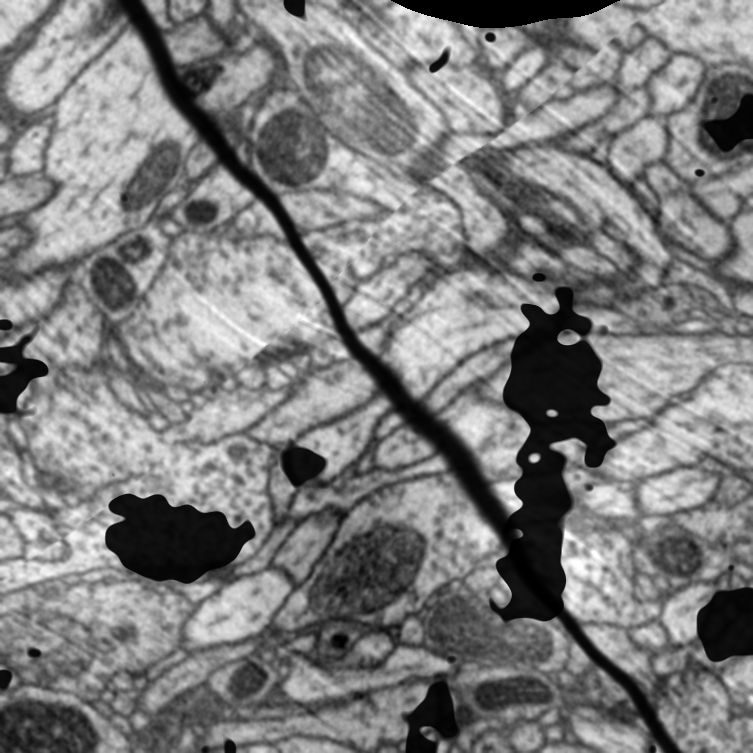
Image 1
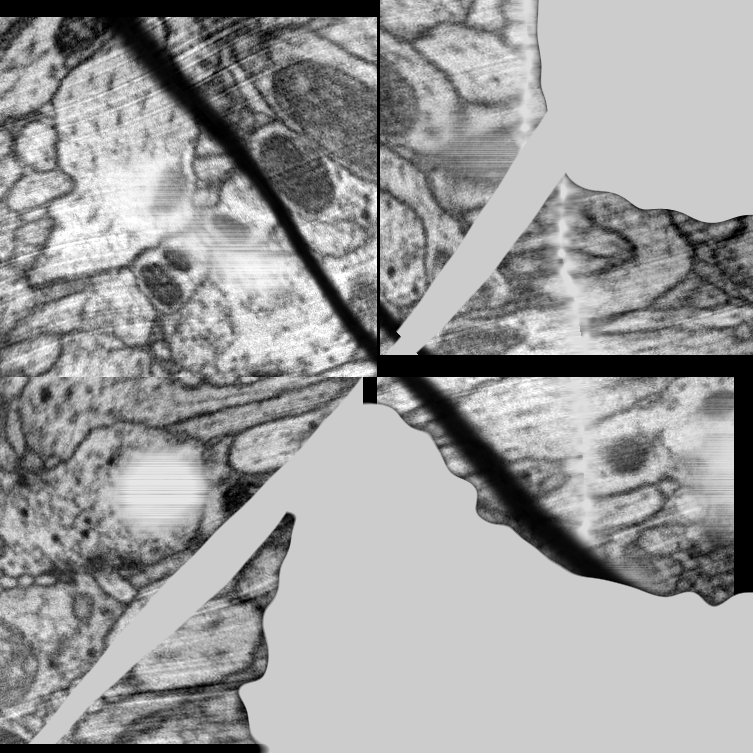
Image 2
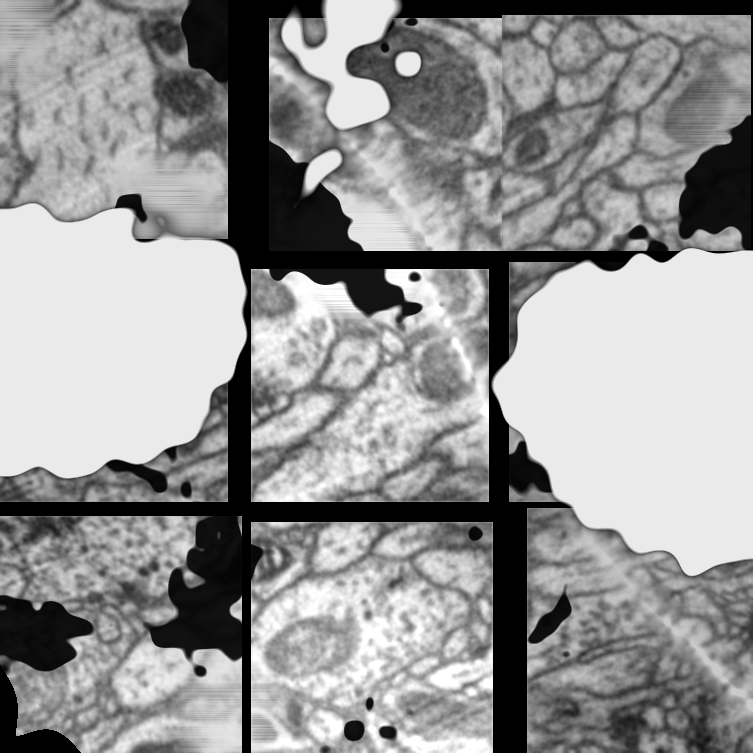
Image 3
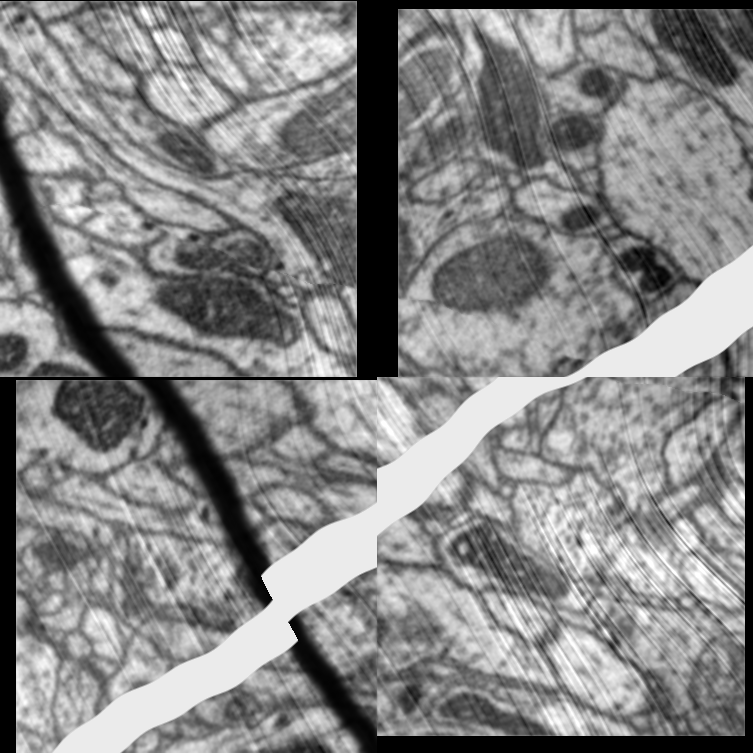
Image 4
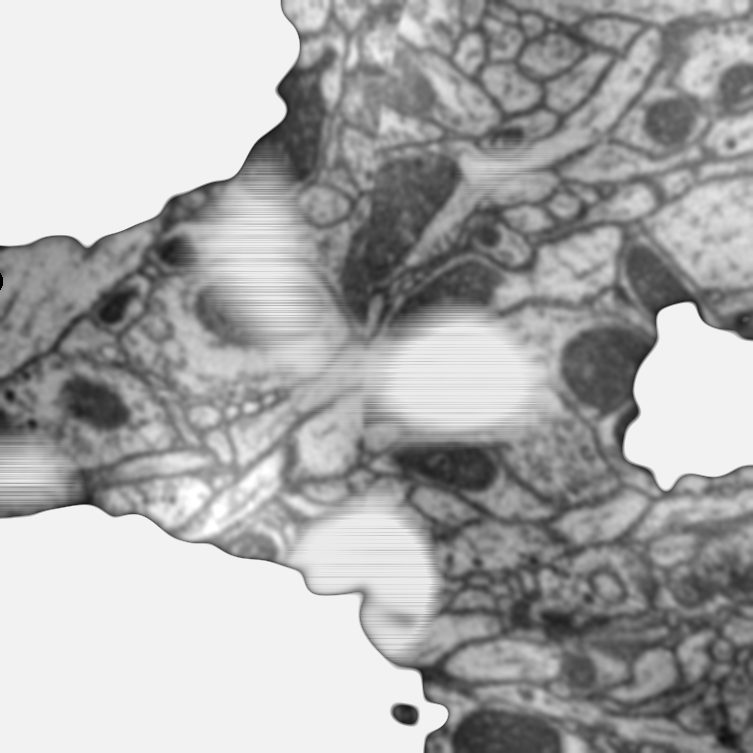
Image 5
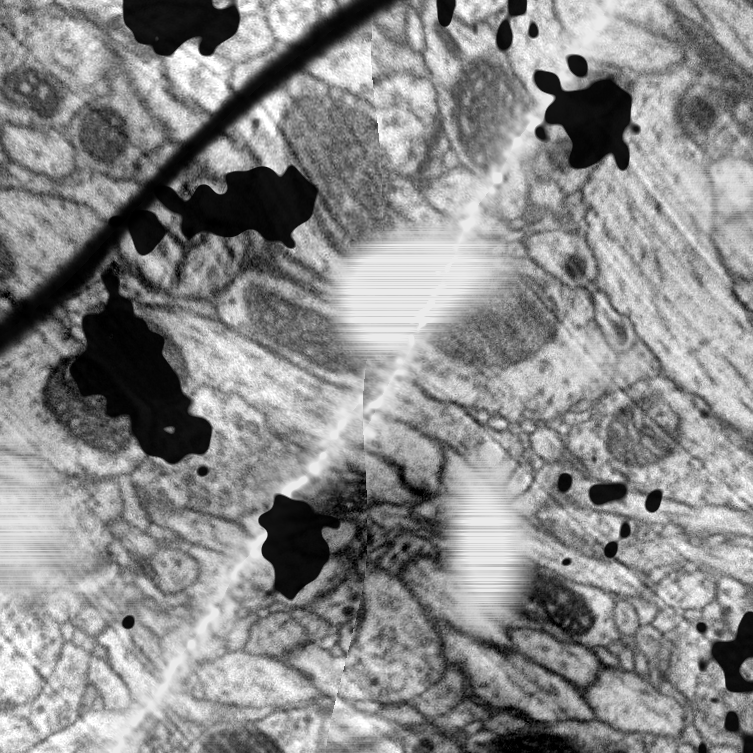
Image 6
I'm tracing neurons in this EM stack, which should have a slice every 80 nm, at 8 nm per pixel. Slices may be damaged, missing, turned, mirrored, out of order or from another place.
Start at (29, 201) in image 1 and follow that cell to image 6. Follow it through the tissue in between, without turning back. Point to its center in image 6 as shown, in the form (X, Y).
(741, 244)

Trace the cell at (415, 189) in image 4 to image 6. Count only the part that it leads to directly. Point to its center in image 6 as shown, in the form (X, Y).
(462, 192)

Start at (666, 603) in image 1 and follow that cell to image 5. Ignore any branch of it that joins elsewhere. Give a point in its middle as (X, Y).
(694, 656)

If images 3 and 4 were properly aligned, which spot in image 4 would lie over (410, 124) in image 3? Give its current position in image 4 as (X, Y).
(345, 146)

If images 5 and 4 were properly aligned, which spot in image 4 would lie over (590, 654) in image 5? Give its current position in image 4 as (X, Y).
(203, 646)

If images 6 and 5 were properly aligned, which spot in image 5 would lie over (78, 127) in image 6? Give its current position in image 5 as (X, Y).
(683, 121)

